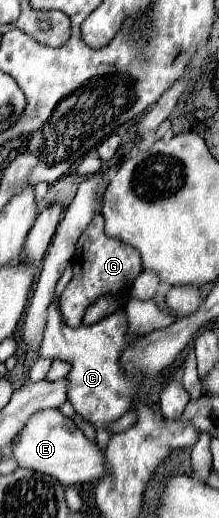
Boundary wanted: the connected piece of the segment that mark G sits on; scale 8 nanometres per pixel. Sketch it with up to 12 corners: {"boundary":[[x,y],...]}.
{"boundary":[[97,214],[73,256],[61,312],[77,328],[101,296],[143,272],[131,246],[109,238]]}

